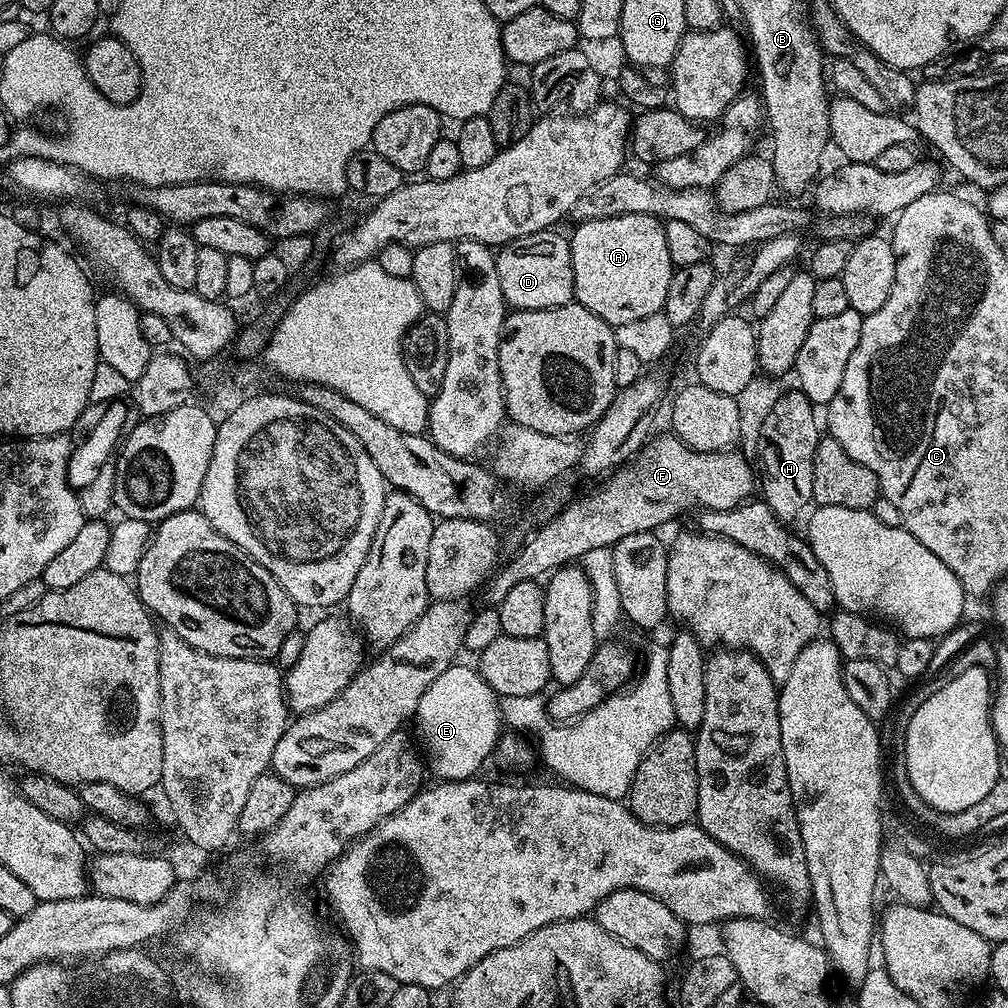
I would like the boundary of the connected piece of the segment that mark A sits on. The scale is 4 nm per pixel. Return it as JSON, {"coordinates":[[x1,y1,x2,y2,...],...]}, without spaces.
{"coordinates":[[622,214,618,218,582,220,570,232,575,303,586,306,610,325,634,322,663,309,674,265,666,250,664,225,655,216]]}

